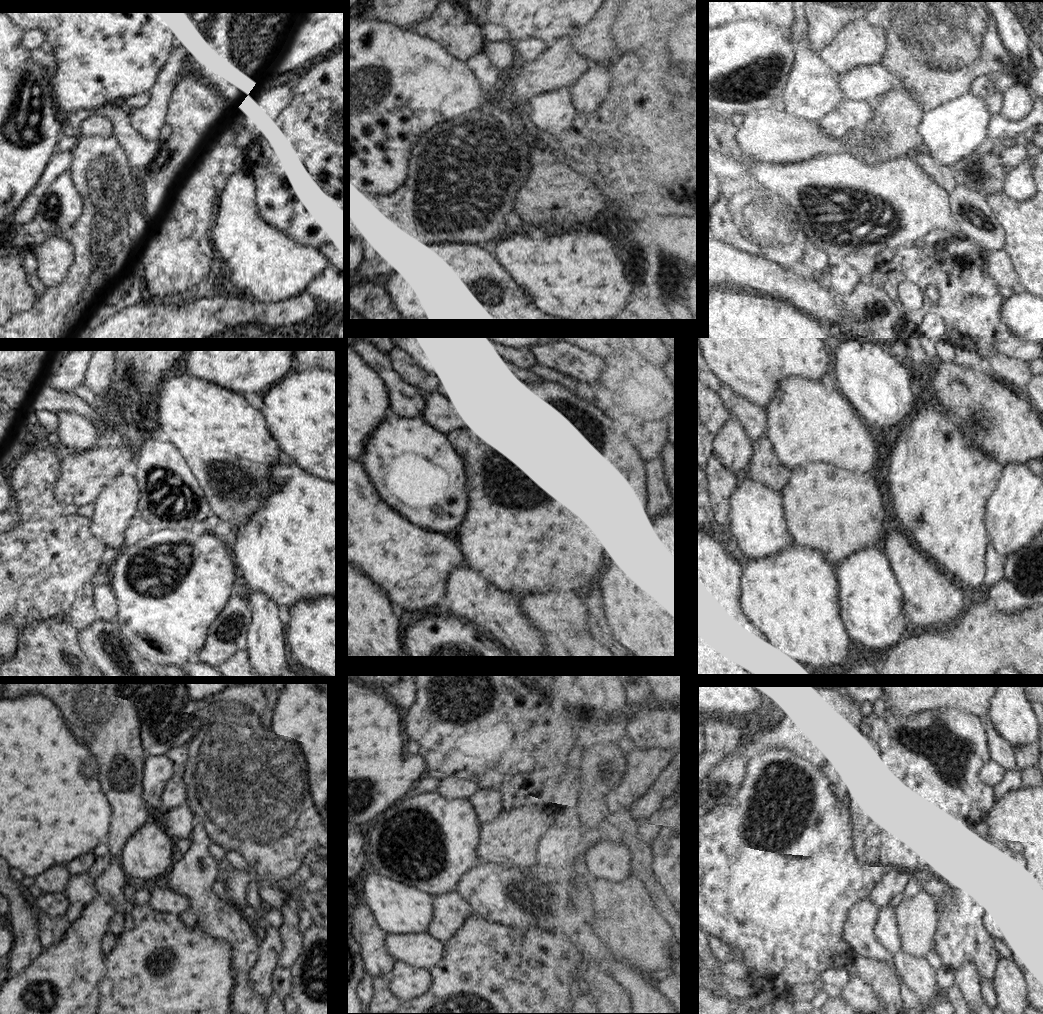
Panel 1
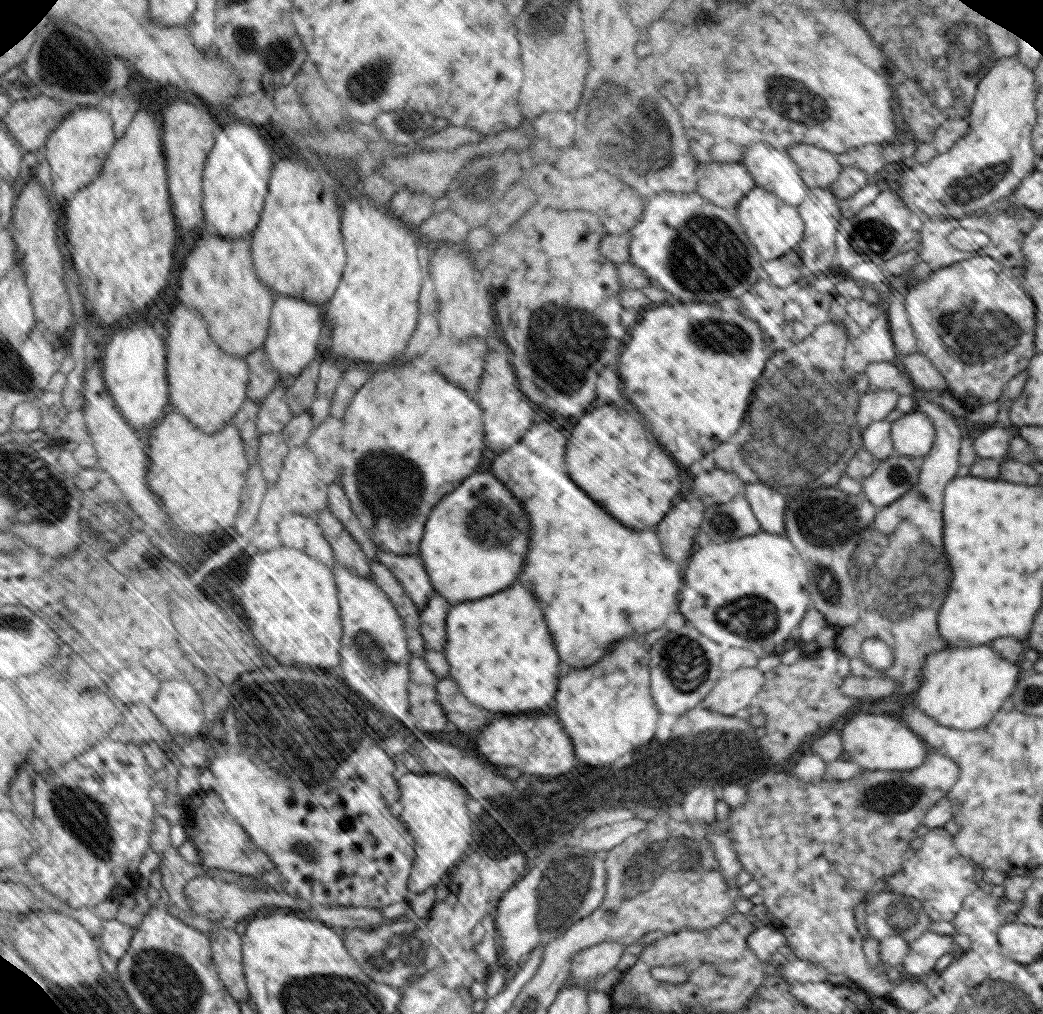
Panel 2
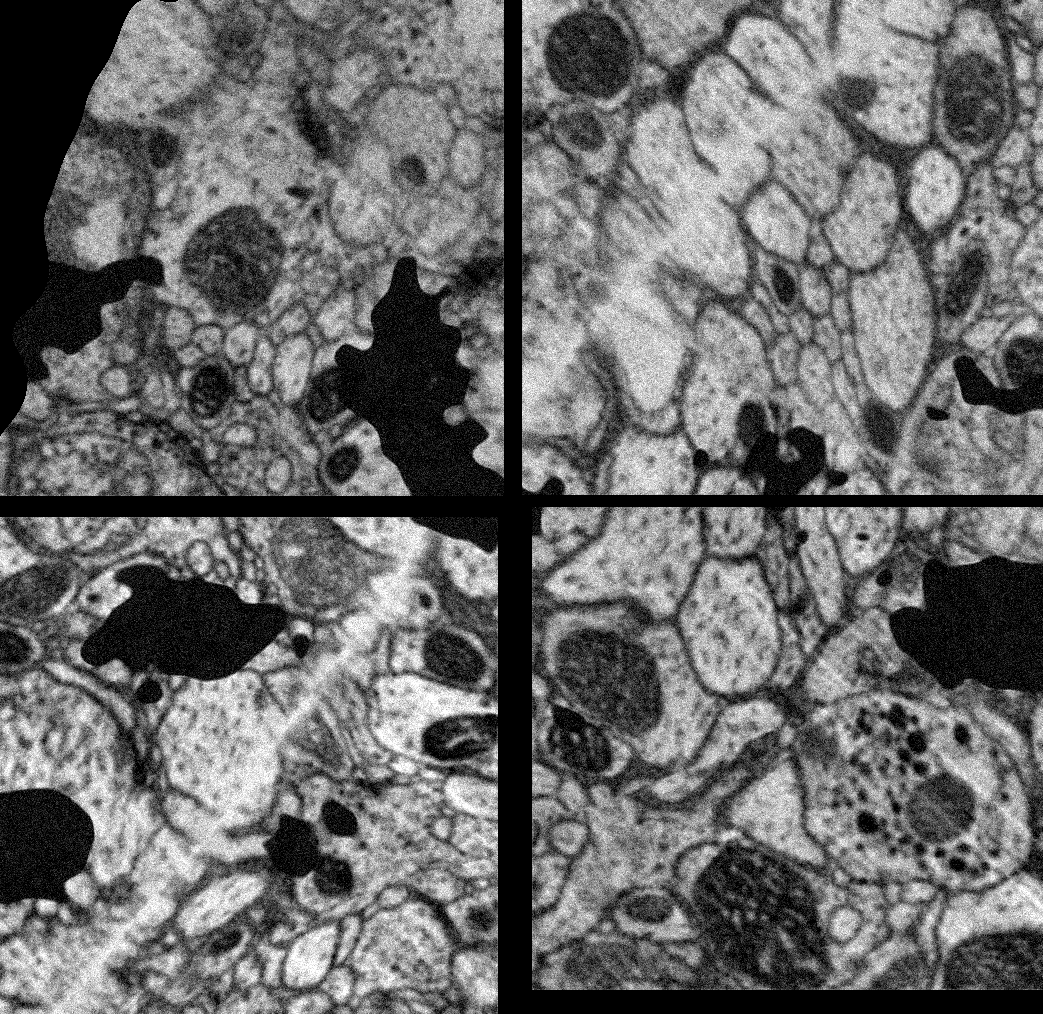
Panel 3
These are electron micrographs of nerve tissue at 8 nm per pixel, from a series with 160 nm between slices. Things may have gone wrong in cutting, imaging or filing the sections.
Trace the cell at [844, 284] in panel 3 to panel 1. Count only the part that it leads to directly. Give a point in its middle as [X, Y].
[754, 417]

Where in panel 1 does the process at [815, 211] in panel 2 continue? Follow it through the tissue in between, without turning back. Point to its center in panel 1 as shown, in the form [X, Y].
[377, 962]

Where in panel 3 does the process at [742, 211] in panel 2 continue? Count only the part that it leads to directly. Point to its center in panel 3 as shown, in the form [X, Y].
[291, 363]

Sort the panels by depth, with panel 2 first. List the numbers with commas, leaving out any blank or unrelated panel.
2, 1, 3

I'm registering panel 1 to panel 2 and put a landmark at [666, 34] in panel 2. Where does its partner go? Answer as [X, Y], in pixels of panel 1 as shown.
[578, 989]

